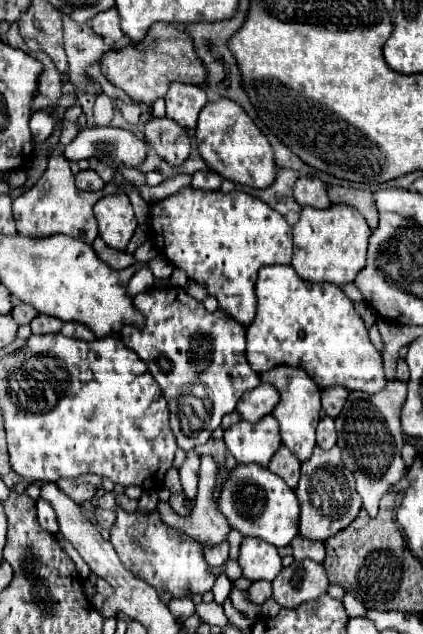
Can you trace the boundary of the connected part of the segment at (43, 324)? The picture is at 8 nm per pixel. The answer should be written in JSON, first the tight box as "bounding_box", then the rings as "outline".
{"bounding_box":[32,314,62,334],"outline":[[[38,314],[32,322],[32,334],[56,334],[62,328],[62,320],[54,318],[54,316],[46,316],[46,314]]]}

